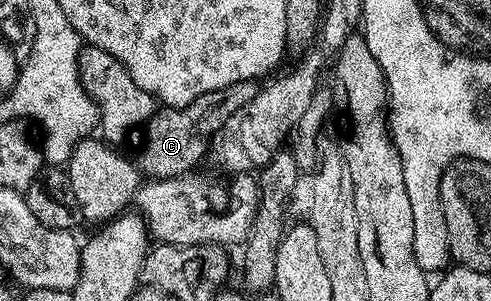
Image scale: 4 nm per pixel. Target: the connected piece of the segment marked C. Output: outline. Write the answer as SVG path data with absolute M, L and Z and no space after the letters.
M253 80L237 82L233 86L225 86L221 90L213 90L209 94L201 94L201 98L193 98L184 108L160 107L155 115L147 121L143 136L143 145L137 155L137 167L144 177L153 180L167 180L170 176L181 176L192 171L194 164L203 160L207 147L218 137L237 110L259 93L260 85Z

